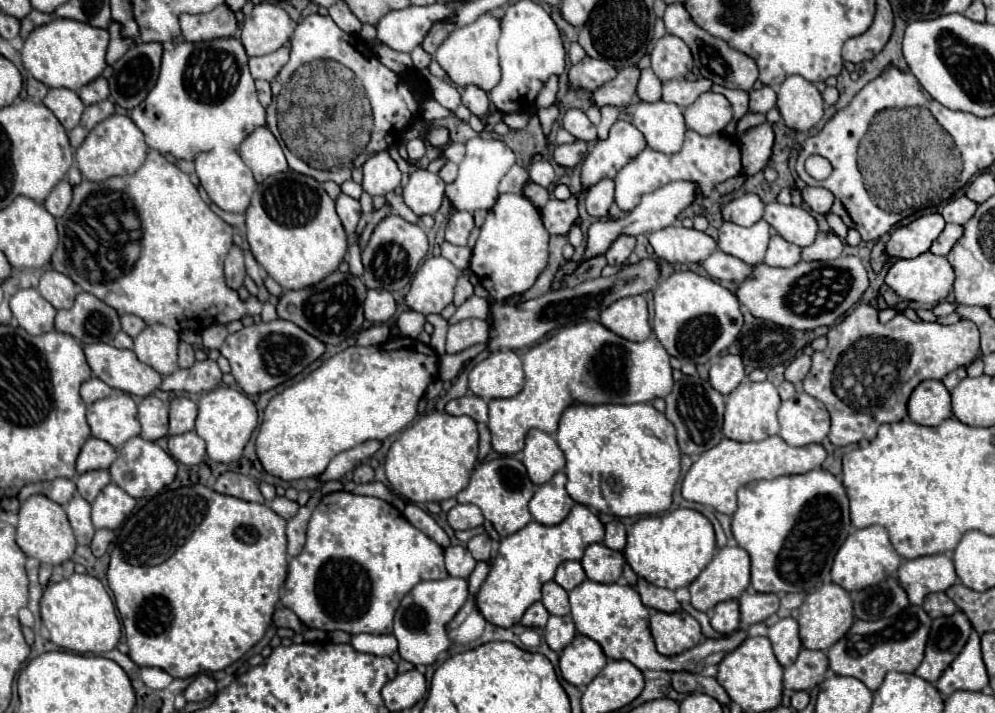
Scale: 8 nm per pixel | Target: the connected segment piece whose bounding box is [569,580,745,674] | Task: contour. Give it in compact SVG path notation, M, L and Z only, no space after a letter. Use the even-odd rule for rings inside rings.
M593 580L581 582L575 590L569 592L571 616L579 634L595 640L607 658L611 660L627 660L637 666L641 672L645 670L665 670L665 672L693 672L701 674L705 666L719 664L739 642L745 638L745 632L733 632L723 640L703 640L699 646L677 654L663 656L655 650L653 636L649 632L649 610L643 606L639 594L629 584L599 584Z

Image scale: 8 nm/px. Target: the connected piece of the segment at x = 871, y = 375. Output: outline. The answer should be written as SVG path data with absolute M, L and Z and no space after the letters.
M859 304L841 324L833 326L833 328L829 330L829 334L827 334L827 340L829 340L827 348L825 348L823 352L815 352L815 354L811 356L811 358L813 358L813 366L811 366L809 374L807 374L805 380L803 380L803 388L805 388L805 392L807 392L809 396L813 396L813 398L817 398L819 402L823 402L825 408L829 410L829 414L831 414L829 440L831 440L833 446L849 446L849 444L857 444L857 442L861 442L861 440L873 440L873 438L877 436L877 428L879 428L881 424L885 424L885 422L901 422L901 420L905 418L909 394L913 392L913 388L915 388L917 384L921 384L923 380L929 380L929 378L931 378L931 380L941 380L941 378L945 378L951 370L957 370L957 368L961 368L961 366L969 366L969 364L979 356L979 330L977 330L977 326L975 326L973 322L963 320L963 322L945 326L945 324L939 324L939 322L913 322L913 320L905 318L903 314L897 314L891 322L881 324L881 322L877 320L877 308L873 308L873 306L869 306L869 304Z

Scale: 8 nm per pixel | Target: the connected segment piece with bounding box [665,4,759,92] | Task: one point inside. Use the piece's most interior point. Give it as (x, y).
(717, 62)

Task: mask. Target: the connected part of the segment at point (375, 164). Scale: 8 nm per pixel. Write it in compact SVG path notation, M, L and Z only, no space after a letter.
M389 152L369 156L363 164L363 190L371 196L385 196L401 184L401 172Z

